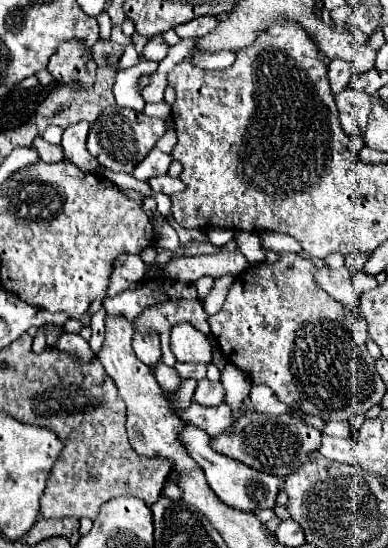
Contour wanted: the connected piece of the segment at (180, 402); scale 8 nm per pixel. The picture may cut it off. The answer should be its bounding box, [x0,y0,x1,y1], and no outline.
[175,379,197,409]

